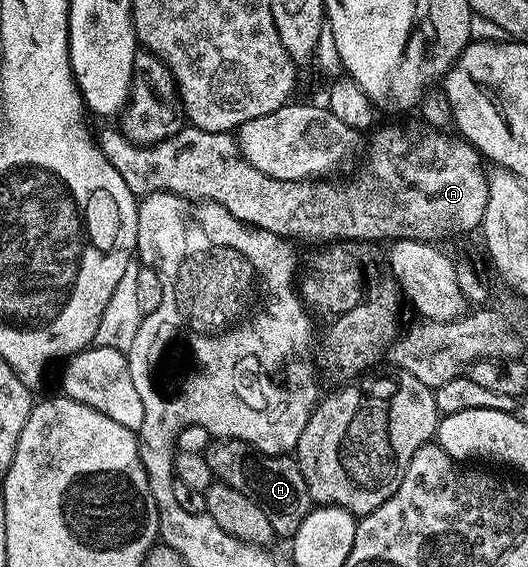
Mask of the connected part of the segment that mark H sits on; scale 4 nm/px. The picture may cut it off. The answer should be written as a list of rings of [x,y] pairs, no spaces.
[[[215,438],[206,448],[208,469],[212,469],[215,480],[227,483],[232,489],[244,493],[255,505],[260,505],[264,517],[272,521],[275,536],[293,537],[304,525],[304,517],[312,509],[312,500],[308,493],[308,485],[304,481],[304,473],[300,473],[297,462],[290,455],[269,455],[256,450],[239,439]]]

